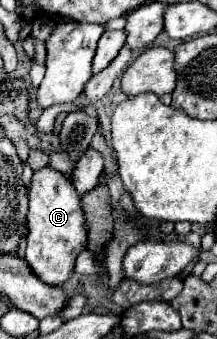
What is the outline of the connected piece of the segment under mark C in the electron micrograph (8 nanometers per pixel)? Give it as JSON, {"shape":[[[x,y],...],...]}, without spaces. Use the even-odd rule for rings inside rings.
{"shape":[[[42,168],[34,172],[32,186],[28,190],[30,210],[28,210],[28,248],[26,262],[36,272],[36,276],[48,286],[62,286],[74,274],[74,262],[78,254],[86,248],[88,228],[80,206],[80,196],[70,178],[64,174]]]}

